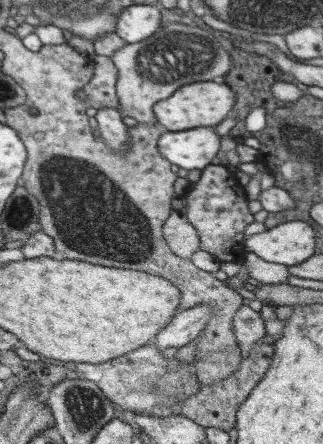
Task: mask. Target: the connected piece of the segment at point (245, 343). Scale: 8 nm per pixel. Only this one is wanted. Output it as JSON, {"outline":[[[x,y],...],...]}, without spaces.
{"outline":[[[242,305],[237,309],[232,317],[232,329],[239,356],[243,360],[247,358],[252,343],[259,340],[265,334],[263,320],[259,317],[259,312],[253,311],[247,305]]]}

